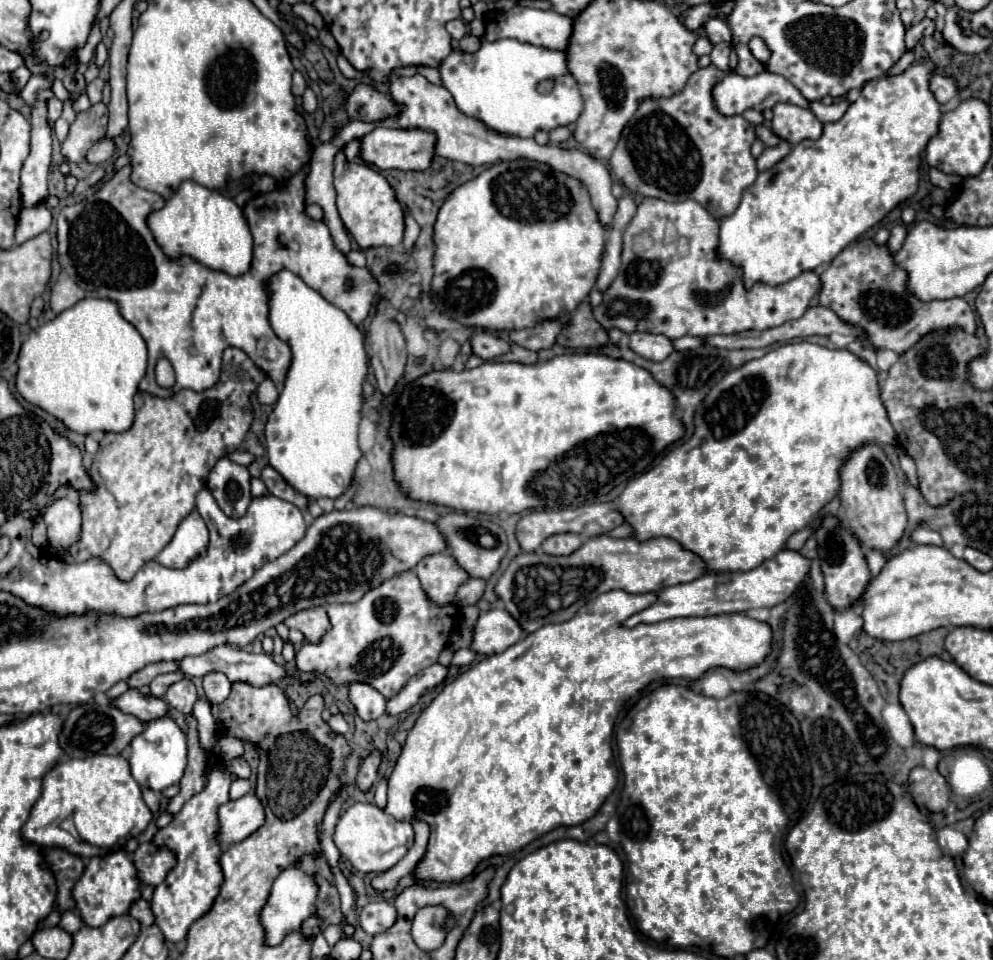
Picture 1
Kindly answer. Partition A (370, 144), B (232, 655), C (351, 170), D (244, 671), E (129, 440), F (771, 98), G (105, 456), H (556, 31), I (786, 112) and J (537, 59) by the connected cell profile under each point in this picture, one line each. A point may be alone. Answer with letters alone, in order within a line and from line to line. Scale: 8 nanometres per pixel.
A
B D
C
E G
F
H
I
J

